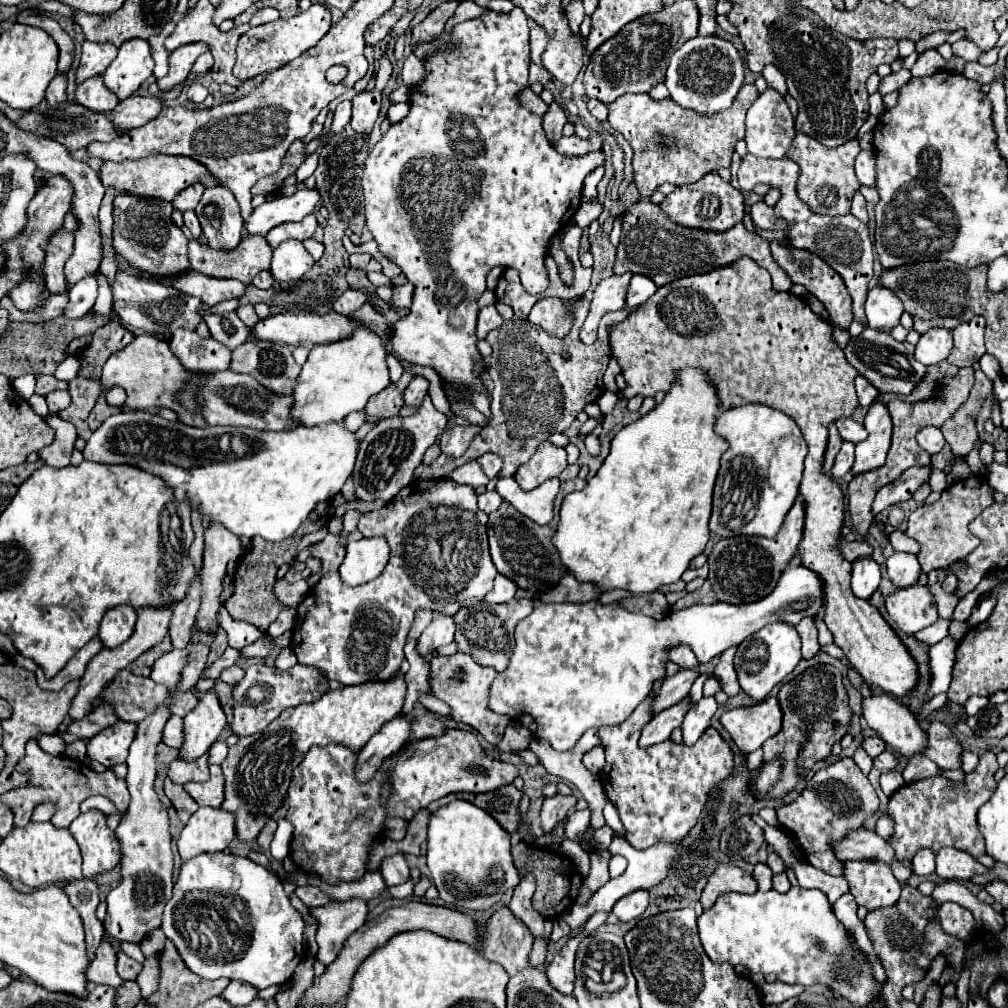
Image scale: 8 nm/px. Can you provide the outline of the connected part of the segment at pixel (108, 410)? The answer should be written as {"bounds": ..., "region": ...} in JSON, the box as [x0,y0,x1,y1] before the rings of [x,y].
{"bounds":[88,392,122,430],"region":[[[102,392],[100,396],[98,396],[98,400],[96,400],[96,406],[94,406],[94,410],[90,412],[90,418],[88,418],[88,424],[90,424],[90,430],[96,430],[110,414],[116,414],[116,412],[120,412],[122,408],[116,408],[116,406],[110,406],[108,402],[106,402],[106,394]]]}

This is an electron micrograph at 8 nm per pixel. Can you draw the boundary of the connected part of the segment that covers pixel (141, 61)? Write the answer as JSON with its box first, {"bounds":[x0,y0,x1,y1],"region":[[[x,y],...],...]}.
{"bounds":[102,40,154,100],"region":[[[130,40],[124,42],[118,50],[118,56],[102,74],[104,86],[112,90],[118,100],[126,100],[132,96],[140,84],[152,74],[154,60],[150,56],[150,46],[146,40]]]}

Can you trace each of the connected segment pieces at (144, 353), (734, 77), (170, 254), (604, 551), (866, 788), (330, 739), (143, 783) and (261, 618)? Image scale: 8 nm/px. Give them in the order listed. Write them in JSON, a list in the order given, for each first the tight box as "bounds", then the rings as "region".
[{"bounds":[100,334,208,428],"region":[[[142,334],[142,336],[136,336],[124,350],[120,352],[114,352],[108,362],[104,364],[104,370],[102,370],[102,378],[100,382],[104,384],[104,388],[112,388],[114,384],[116,386],[122,386],[128,394],[128,400],[126,400],[126,406],[130,410],[146,410],[151,414],[158,414],[160,406],[162,408],[170,408],[178,414],[178,420],[182,424],[188,424],[188,426],[198,426],[198,428],[206,428],[206,420],[202,418],[202,412],[200,410],[190,410],[190,408],[184,408],[178,400],[178,394],[188,390],[192,386],[192,394],[194,394],[194,400],[198,404],[202,404],[202,396],[198,394],[200,386],[204,384],[204,376],[208,376],[208,372],[192,372],[192,370],[186,370],[180,360],[172,354],[168,342],[164,342],[160,336],[152,336],[152,334]]]},{"bounds":[664,36,744,114],"region":[[[696,36],[674,52],[666,70],[664,84],[670,90],[670,98],[682,108],[692,108],[700,114],[712,114],[718,110],[726,110],[730,102],[734,102],[742,86],[744,72],[744,56],[734,48],[730,40],[724,40],[720,36]]]},{"bounds":[112,192,190,278],"region":[[[124,192],[115,198],[113,207],[112,244],[124,262],[150,278],[176,278],[190,270],[188,238],[170,220],[172,204],[152,198],[134,198]]]},{"bounds":[554,368,728,594],"region":[[[692,368],[682,370],[680,372],[680,380],[674,382],[674,386],[666,394],[666,398],[654,410],[650,410],[640,420],[624,426],[614,436],[610,454],[606,456],[606,460],[600,466],[600,470],[596,472],[596,476],[588,480],[586,488],[580,490],[580,492],[572,492],[572,494],[568,494],[564,498],[562,508],[560,508],[558,528],[556,528],[556,534],[554,534],[554,546],[556,546],[556,550],[558,550],[560,558],[562,558],[562,564],[566,564],[566,568],[576,576],[578,582],[592,582],[592,584],[598,586],[600,592],[622,588],[622,590],[628,590],[632,594],[648,594],[648,592],[658,590],[664,584],[672,584],[672,582],[680,580],[680,576],[688,570],[690,560],[704,552],[706,542],[708,542],[708,534],[710,534],[710,530],[708,530],[708,518],[710,518],[710,510],[712,510],[712,488],[714,488],[714,480],[716,480],[716,474],[718,474],[720,456],[728,448],[726,440],[722,440],[714,432],[714,422],[716,422],[716,414],[720,412],[720,406],[718,406],[716,390],[710,384],[712,384],[710,378],[706,378],[706,374],[702,370],[692,370]]]},{"bounds":[776,758,878,876],"region":[[[844,758],[828,768],[818,770],[796,802],[780,806],[776,812],[782,828],[794,834],[794,840],[802,848],[806,862],[832,876],[840,876],[842,862],[834,856],[828,842],[842,840],[850,830],[862,828],[864,818],[872,816],[876,810],[878,810],[878,796],[870,780],[860,772],[860,768],[852,758]]]},{"bounds":[220,674,404,842],"region":[[[398,674],[388,682],[366,682],[344,686],[342,690],[330,690],[318,702],[286,708],[266,730],[244,736],[230,746],[228,756],[220,764],[222,774],[226,776],[222,810],[230,810],[236,816],[236,838],[240,842],[250,842],[260,834],[286,798],[292,770],[302,762],[312,746],[340,744],[358,752],[386,722],[390,722],[390,718],[400,714],[404,696],[404,674]]]},{"bounds":[104,700,174,944],"region":[[[168,700],[158,706],[150,718],[144,718],[138,722],[136,738],[130,746],[128,754],[128,774],[126,774],[126,786],[130,792],[130,806],[124,812],[118,828],[116,838],[120,842],[120,872],[122,880],[120,884],[110,890],[106,896],[106,918],[104,918],[104,930],[106,936],[118,942],[134,942],[140,944],[144,936],[162,924],[162,908],[168,902],[172,894],[172,872],[174,872],[174,856],[172,856],[172,836],[170,836],[170,822],[168,812],[158,800],[152,784],[156,778],[156,746],[162,740],[162,728],[166,720],[170,718]]]},{"bounds":[224,504,324,632],"region":[[[318,504],[314,508],[314,514],[310,514],[310,518],[302,524],[302,528],[298,530],[298,534],[294,538],[286,538],[286,542],[266,542],[262,538],[254,538],[252,546],[248,550],[248,554],[244,552],[242,562],[238,562],[236,566],[236,574],[234,574],[234,594],[224,602],[228,614],[234,620],[244,620],[254,624],[258,630],[266,632],[268,626],[276,620],[276,616],[280,614],[280,610],[284,610],[284,606],[276,600],[272,586],[276,582],[276,572],[282,564],[288,564],[292,560],[292,552],[296,552],[296,546],[300,542],[300,536],[308,530],[320,530],[322,528],[322,520],[324,520],[324,506]]]}]

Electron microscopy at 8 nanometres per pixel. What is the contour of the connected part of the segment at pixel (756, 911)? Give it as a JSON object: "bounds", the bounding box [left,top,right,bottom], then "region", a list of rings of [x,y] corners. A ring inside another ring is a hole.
{"bounds":[698,886,882,1006],"region":[[[800,886],[790,888],[786,894],[780,894],[776,890],[768,892],[756,892],[752,896],[748,894],[722,894],[716,904],[706,910],[698,918],[698,934],[704,952],[712,962],[730,962],[732,966],[746,966],[752,972],[762,972],[762,974],[776,974],[778,980],[794,984],[800,982],[802,986],[812,986],[812,984],[824,984],[830,988],[836,996],[848,998],[852,1004],[866,1006],[868,1002],[876,1000],[878,990],[882,984],[878,984],[872,976],[872,966],[866,962],[864,954],[854,948],[854,944],[848,942],[846,928],[836,920],[832,906],[828,904],[826,896],[820,890],[802,890]],[[858,958],[858,978],[854,978],[854,986],[838,974],[838,966],[850,966]]]}

